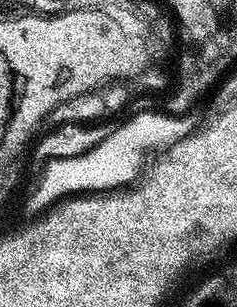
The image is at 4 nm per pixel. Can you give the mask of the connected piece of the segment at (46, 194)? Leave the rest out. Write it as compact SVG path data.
M191 110L183 115L164 112L140 112L116 129L113 127L107 138L90 151L78 154L77 157L49 160L43 165L41 172L44 173L40 176L40 185L28 196L29 210L36 212L32 214L40 214L51 209L57 202L77 194L104 194L109 190L120 190L131 185L145 171L151 152L165 153L170 146L174 146L197 128L198 116L195 111Z

